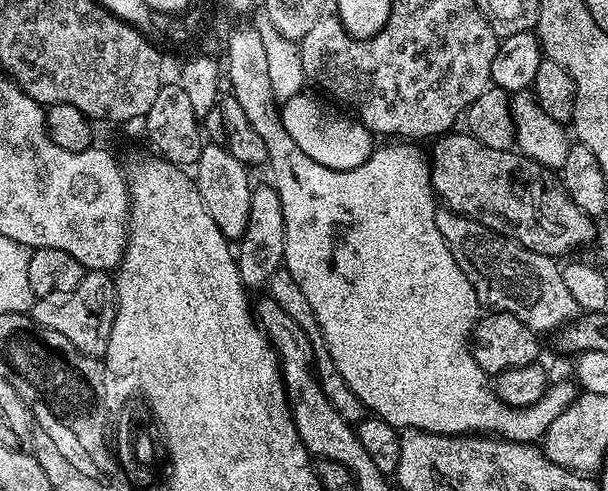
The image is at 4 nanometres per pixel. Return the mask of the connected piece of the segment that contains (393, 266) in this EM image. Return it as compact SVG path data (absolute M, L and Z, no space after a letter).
M253 25L235 26L225 36L224 41L226 41L224 75L225 78L226 75L230 78L229 94L234 95L236 101L240 101L240 106L244 109L244 114L248 117L252 129L256 129L256 133L260 133L261 139L264 140L264 145L268 145L266 163L268 168L270 167L271 173L274 174L272 186L278 191L280 203L283 205L284 229L286 230L283 249L284 269L288 273L292 273L296 285L300 285L300 289L304 292L308 305L312 305L312 313L316 313L316 321L320 325L320 333L324 333L328 353L332 353L332 361L336 361L336 369L340 369L340 377L344 377L344 381L348 381L352 393L356 393L356 397L360 397L367 412L373 413L377 418L388 421L393 427L399 429L411 427L437 435L485 435L507 439L513 443L537 444L545 436L548 425L552 425L552 421L556 421L556 417L560 417L560 413L564 413L564 409L568 409L568 405L578 398L579 388L573 382L570 382L571 384L551 382L544 397L540 397L540 401L536 401L536 405L527 407L504 405L504 401L500 401L500 397L496 397L491 380L484 373L484 369L480 369L480 365L476 365L476 357L470 352L474 324L480 318L480 304L472 281L468 281L468 277L464 277L464 269L460 269L460 265L456 265L456 257L452 257L444 237L440 237L440 229L436 229L436 213L439 208L436 206L434 186L430 184L430 164L427 156L421 155L414 148L417 146L413 142L394 141L391 142L394 143L391 147L375 146L368 161L364 161L364 165L356 165L356 169L337 171L320 165L320 161L312 161L312 157L308 157L308 153L304 153L304 149L300 149L300 145L296 145L296 141L292 141L292 137L288 137L288 129L284 129L280 107L272 93L272 81L268 78L268 57L264 54L264 41L260 37L260 33Z

